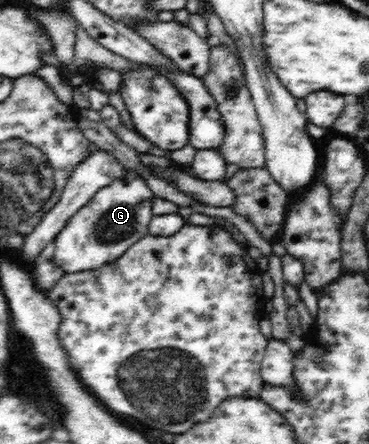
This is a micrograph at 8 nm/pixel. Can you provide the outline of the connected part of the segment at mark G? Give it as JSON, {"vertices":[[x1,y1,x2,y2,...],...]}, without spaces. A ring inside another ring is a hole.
{"vertices":[[125,167,125,178,117,177,111,185,101,187,54,238,52,261,55,261,55,266,61,268,64,274,87,272,100,269,121,257,149,234,149,224,154,219,154,198,145,179]]}

